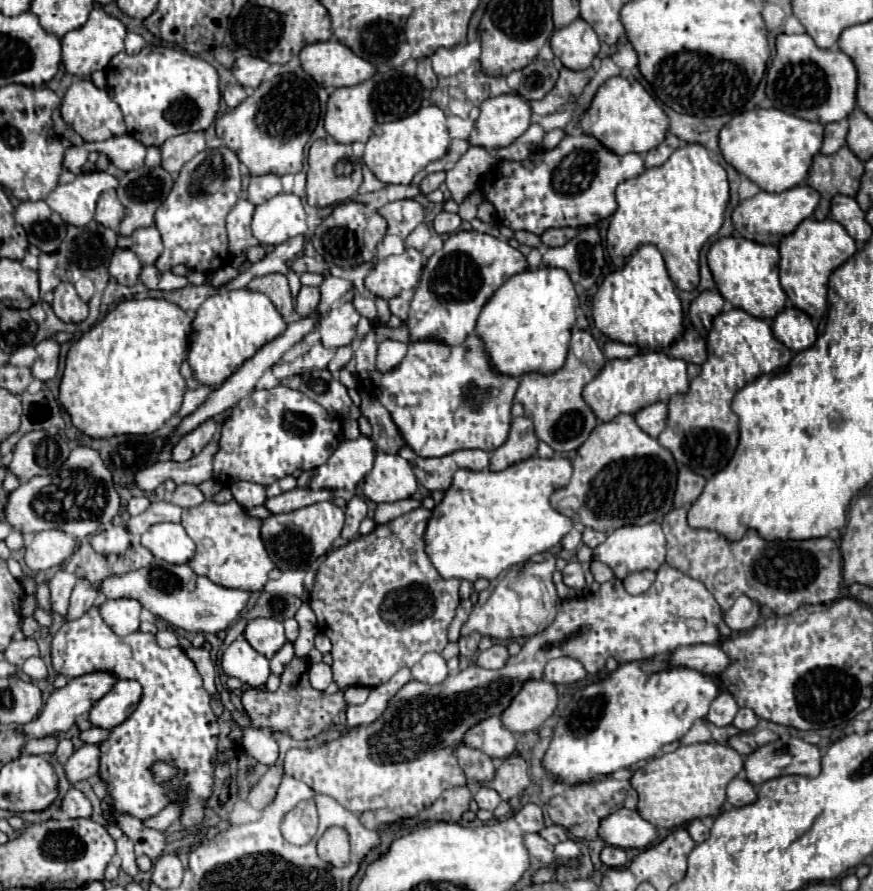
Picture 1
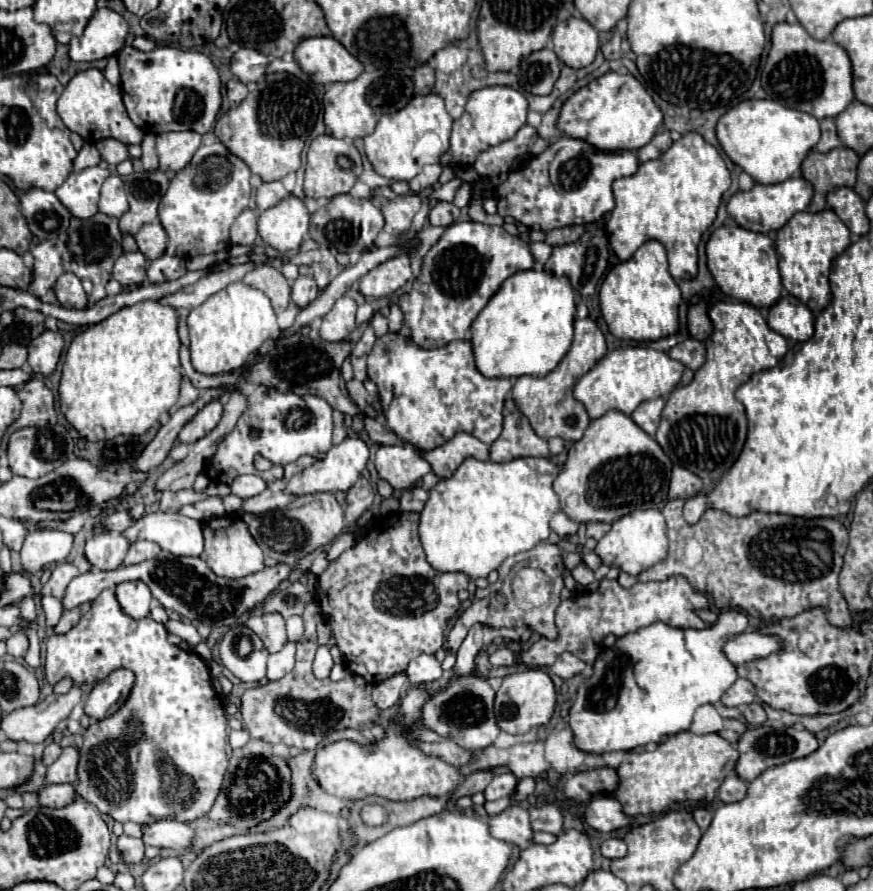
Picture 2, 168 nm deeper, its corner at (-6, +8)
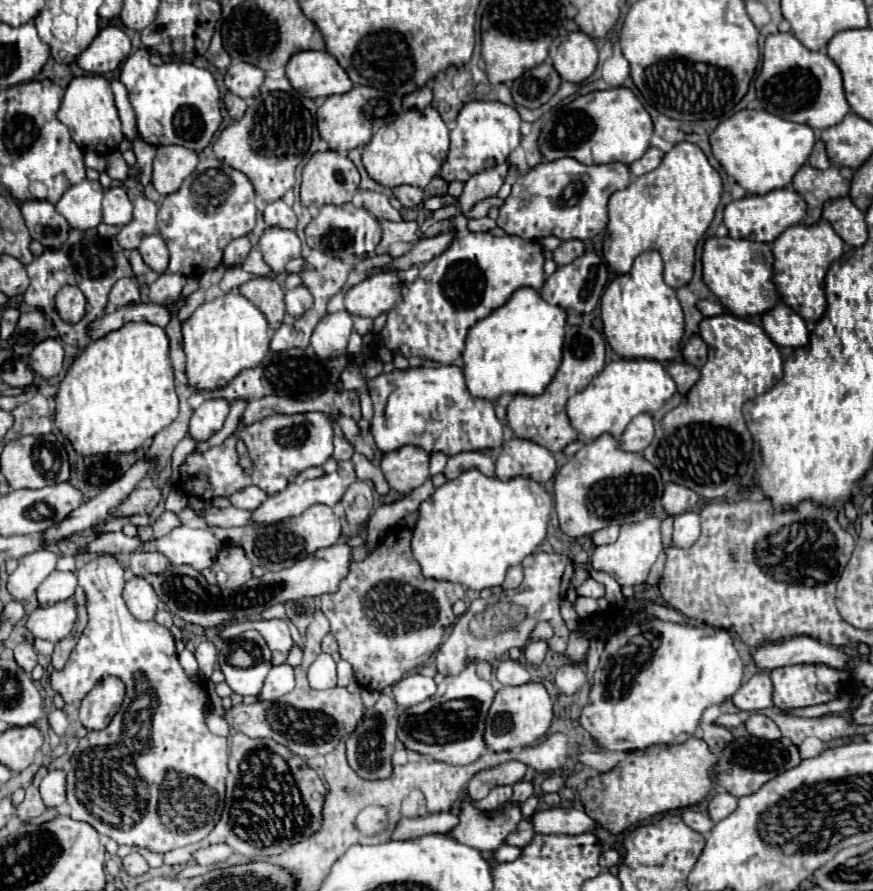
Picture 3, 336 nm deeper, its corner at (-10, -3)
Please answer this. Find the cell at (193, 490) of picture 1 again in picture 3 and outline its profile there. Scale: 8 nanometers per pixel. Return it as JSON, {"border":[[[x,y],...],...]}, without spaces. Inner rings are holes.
{"border":[[[163,512],[155,522],[153,522],[153,536],[165,536],[173,528],[181,526],[181,520],[175,512]]]}

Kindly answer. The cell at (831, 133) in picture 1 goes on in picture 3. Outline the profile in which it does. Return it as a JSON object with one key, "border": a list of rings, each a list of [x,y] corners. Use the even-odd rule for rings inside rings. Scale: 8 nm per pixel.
{"border":[[[817,140],[817,142],[815,142],[815,148],[813,148],[811,156],[809,156],[809,164],[811,164],[813,168],[819,168],[819,170],[825,170],[825,168],[831,166],[823,140]]]}

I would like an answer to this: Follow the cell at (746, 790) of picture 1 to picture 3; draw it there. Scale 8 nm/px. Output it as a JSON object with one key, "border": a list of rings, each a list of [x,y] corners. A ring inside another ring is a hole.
{"border":[[[719,792],[713,796],[713,800],[709,802],[709,816],[719,822],[723,818],[727,818],[731,812],[737,810],[737,798],[729,792]]]}

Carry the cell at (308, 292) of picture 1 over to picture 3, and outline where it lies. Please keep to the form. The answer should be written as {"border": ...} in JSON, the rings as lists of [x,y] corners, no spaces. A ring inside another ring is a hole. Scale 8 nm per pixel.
{"border":[[[297,286],[293,290],[287,290],[285,294],[285,306],[287,306],[287,314],[293,318],[303,316],[313,304],[313,296],[305,286]]]}

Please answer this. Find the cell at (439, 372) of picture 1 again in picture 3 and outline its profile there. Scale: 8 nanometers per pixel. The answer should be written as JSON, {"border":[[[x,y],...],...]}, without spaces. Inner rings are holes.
{"border":[[[455,364],[437,366],[437,368],[407,368],[393,370],[389,374],[379,374],[377,378],[367,382],[369,394],[375,404],[375,414],[371,420],[371,432],[375,436],[375,444],[381,452],[399,450],[407,444],[423,448],[427,454],[443,452],[447,456],[467,452],[467,450],[497,450],[503,444],[503,424],[495,416],[493,400],[475,398],[469,394],[463,370]]]}

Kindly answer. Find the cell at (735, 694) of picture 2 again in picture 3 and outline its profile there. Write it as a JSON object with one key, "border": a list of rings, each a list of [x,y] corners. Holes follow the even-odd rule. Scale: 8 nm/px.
{"border":[[[767,672],[755,674],[749,682],[743,684],[743,688],[739,688],[739,692],[735,692],[731,700],[739,710],[745,710],[745,712],[757,712],[757,710],[769,708],[773,704],[769,674]]]}

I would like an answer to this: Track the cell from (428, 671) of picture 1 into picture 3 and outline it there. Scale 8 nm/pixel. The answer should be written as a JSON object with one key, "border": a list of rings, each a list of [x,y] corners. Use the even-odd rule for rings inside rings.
{"border":[[[419,672],[409,674],[393,688],[393,696],[399,706],[415,706],[415,704],[431,698],[435,692],[437,692],[435,680],[419,674]]]}

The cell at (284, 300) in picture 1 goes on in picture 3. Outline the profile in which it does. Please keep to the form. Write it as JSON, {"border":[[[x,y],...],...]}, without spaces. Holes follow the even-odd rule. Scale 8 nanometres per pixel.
{"border":[[[251,278],[249,282],[241,284],[239,290],[247,300],[251,300],[267,316],[273,330],[281,326],[281,322],[287,316],[285,294],[273,278]]]}

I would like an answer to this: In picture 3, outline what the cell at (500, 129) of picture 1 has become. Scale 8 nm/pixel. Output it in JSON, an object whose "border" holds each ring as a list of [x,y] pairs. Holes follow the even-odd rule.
{"border":[[[469,102],[457,116],[457,128],[451,130],[451,150],[439,176],[447,182],[461,180],[467,182],[469,176],[475,172],[493,168],[495,164],[503,164],[507,156],[519,146],[521,142],[521,116],[513,106],[503,102]]]}

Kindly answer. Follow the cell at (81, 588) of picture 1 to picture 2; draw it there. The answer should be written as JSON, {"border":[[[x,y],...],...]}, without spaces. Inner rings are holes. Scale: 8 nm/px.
{"border":[[[77,607],[77,609],[71,609],[71,611],[65,611],[65,613],[61,615],[59,623],[55,625],[55,633],[57,633],[57,635],[67,633],[73,625],[77,625],[79,617],[81,617],[81,609],[79,609],[79,607]]]}

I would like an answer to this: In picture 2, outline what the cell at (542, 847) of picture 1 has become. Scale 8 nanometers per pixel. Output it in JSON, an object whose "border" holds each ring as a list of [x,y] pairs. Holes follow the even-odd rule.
{"border":[[[509,805],[499,815],[491,815],[487,819],[487,825],[491,825],[493,837],[499,837],[501,841],[507,841],[515,847],[515,854],[511,854],[511,863],[517,861],[519,851],[533,845],[533,841],[531,841],[533,829],[529,825],[529,815],[519,805]]]}

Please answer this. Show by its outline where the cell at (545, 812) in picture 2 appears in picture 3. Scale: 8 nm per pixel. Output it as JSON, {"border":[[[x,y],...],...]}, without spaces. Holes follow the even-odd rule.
{"border":[[[523,818],[521,822],[519,822],[519,826],[517,826],[517,830],[515,832],[511,832],[511,836],[507,836],[507,844],[513,844],[513,846],[527,846],[531,840],[533,840],[533,836],[535,836],[537,832],[535,832],[535,828],[533,828],[533,822],[529,820],[529,818]]]}

